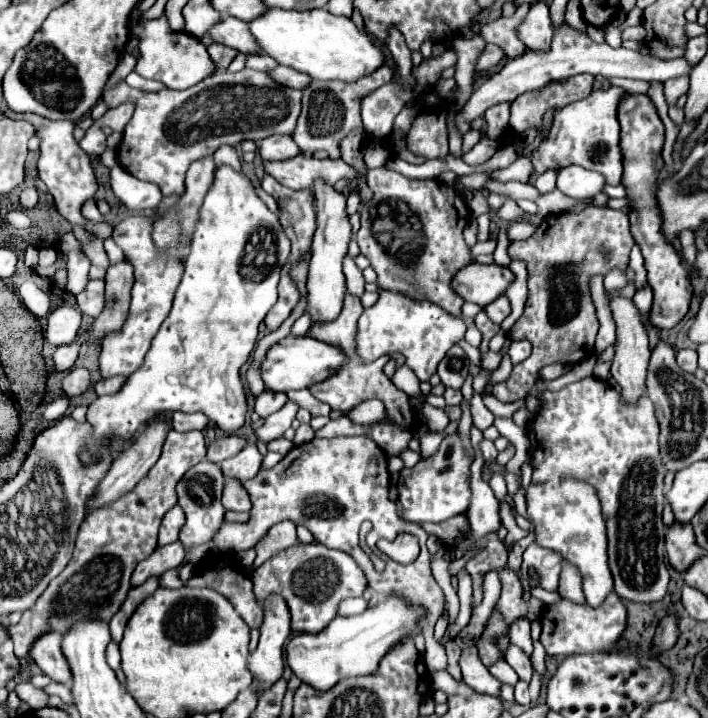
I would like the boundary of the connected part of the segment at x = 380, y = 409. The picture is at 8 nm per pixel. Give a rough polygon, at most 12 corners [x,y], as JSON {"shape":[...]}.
{"shape":[[364,400],[350,412],[332,410],[330,418],[348,416],[354,424],[372,426],[388,420],[380,400]]}

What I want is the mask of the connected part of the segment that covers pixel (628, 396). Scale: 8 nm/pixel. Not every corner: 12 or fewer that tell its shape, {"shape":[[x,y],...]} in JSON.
{"shape":[[612,298],[612,378],[622,404],[646,394],[648,334],[628,298]]}

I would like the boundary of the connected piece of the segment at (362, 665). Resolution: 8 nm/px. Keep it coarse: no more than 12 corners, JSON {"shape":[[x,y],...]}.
{"shape":[[402,598],[294,634],[286,662],[330,690],[372,674],[394,642],[420,632]]}

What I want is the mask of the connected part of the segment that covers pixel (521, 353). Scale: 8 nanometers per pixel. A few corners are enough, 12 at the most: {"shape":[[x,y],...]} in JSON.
{"shape":[[516,340],[508,348],[512,364],[530,356],[532,344]]}

